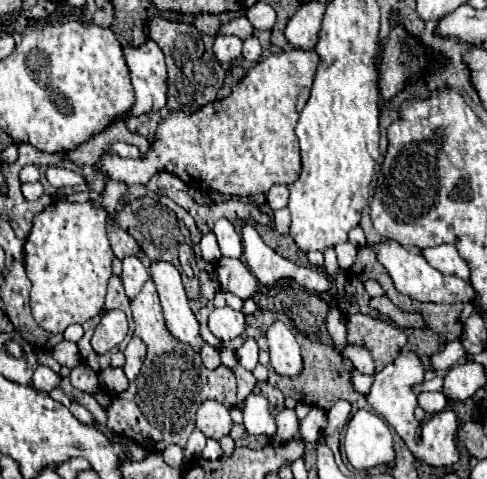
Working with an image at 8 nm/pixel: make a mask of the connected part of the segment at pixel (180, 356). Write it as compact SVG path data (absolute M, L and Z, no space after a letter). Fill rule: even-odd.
M151 280L145 282L141 296L131 302L131 310L137 324L135 336L139 336L147 346L141 374L135 380L135 404L141 410L145 422L107 422L107 426L115 434L131 438L147 452L163 452L169 444L185 448L189 434L195 430L195 412L205 400L217 400L227 408L235 406L235 374L225 366L219 366L217 370L207 370L197 352L193 352L187 344L181 344L169 334L169 330L165 328L155 284Z

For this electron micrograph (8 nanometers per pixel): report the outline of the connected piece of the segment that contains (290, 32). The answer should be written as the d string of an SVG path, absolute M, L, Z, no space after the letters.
M307 2L289 20L289 24L285 28L285 38L289 40L289 44L293 48L311 50L317 44L325 8L327 8L327 2Z

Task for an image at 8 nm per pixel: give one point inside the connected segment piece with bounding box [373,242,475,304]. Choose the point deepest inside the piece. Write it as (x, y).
(412, 275)

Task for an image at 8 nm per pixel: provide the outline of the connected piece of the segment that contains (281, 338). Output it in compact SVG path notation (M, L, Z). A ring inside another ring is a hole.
M275 322L267 330L265 336L269 340L269 353L261 351L259 353L259 363L265 365L269 370L273 366L273 370L279 376L287 376L287 378L299 376L303 372L301 348L299 348L295 336L291 334L291 330L283 322Z

